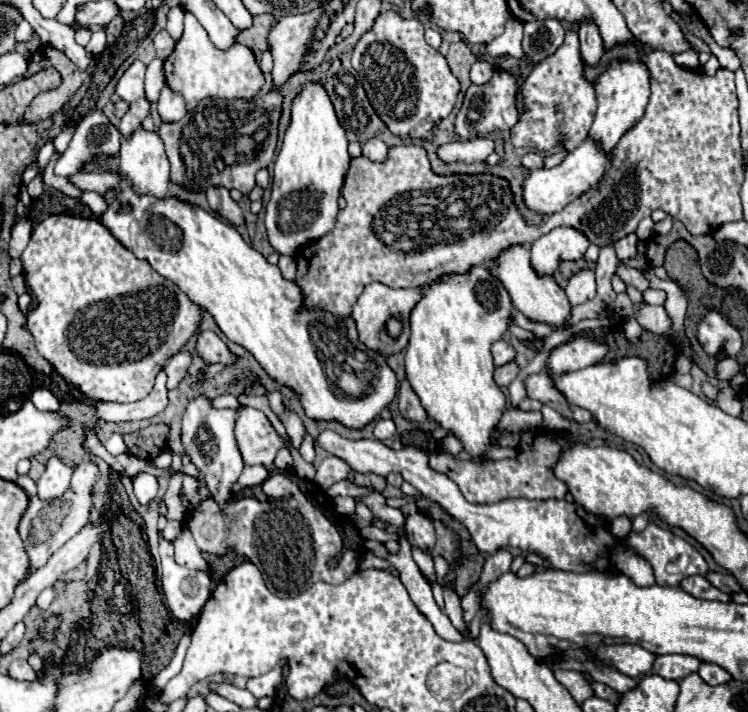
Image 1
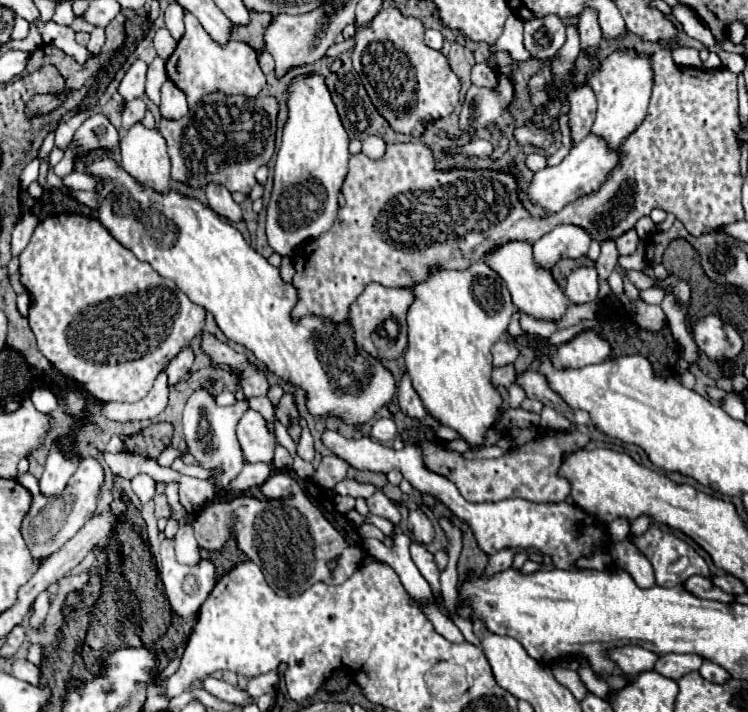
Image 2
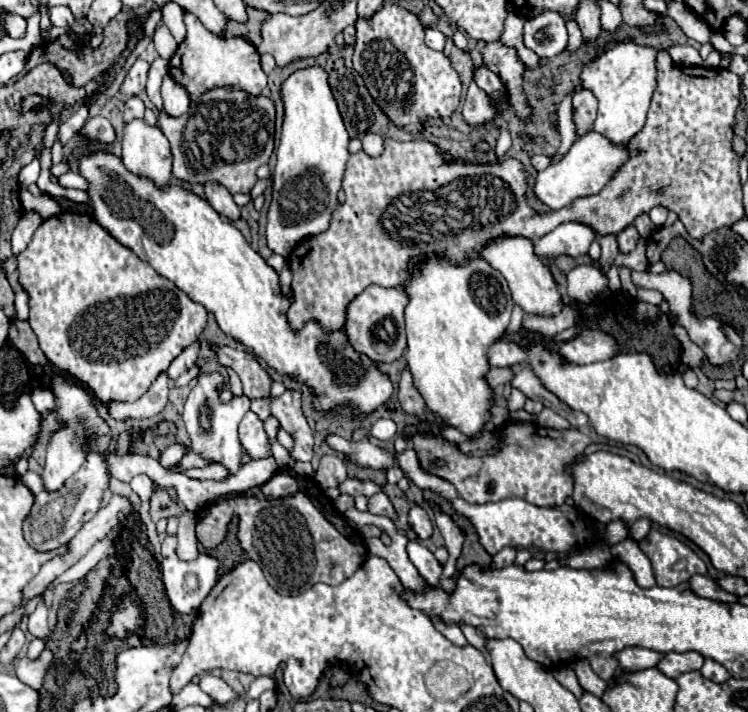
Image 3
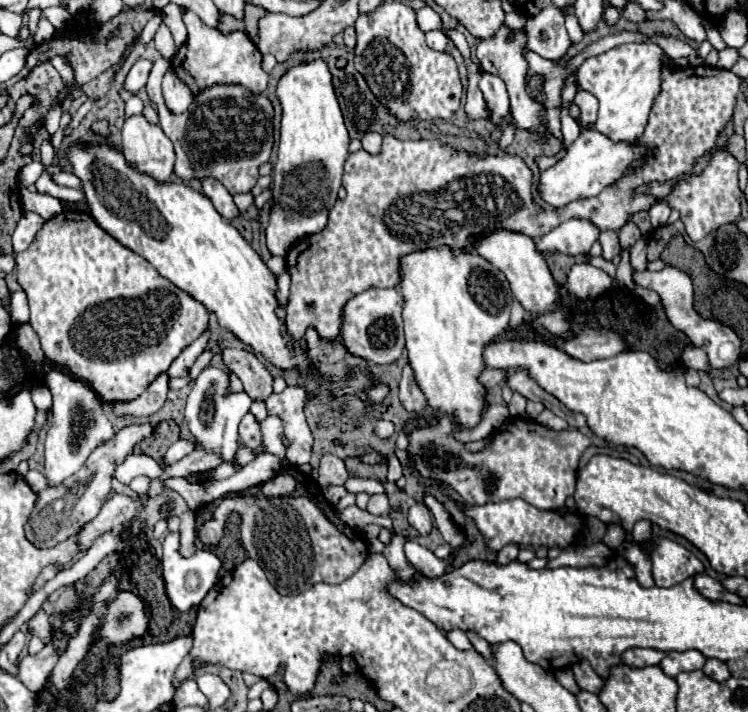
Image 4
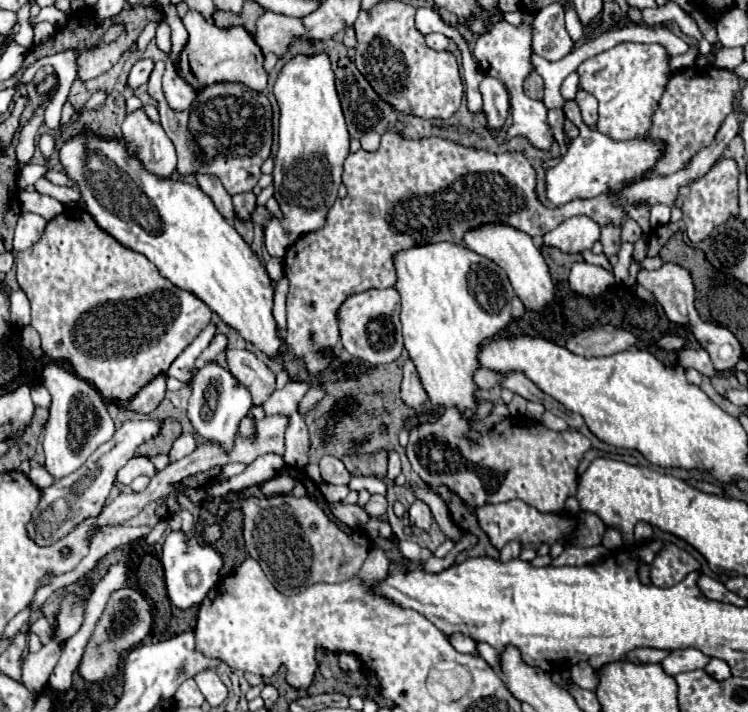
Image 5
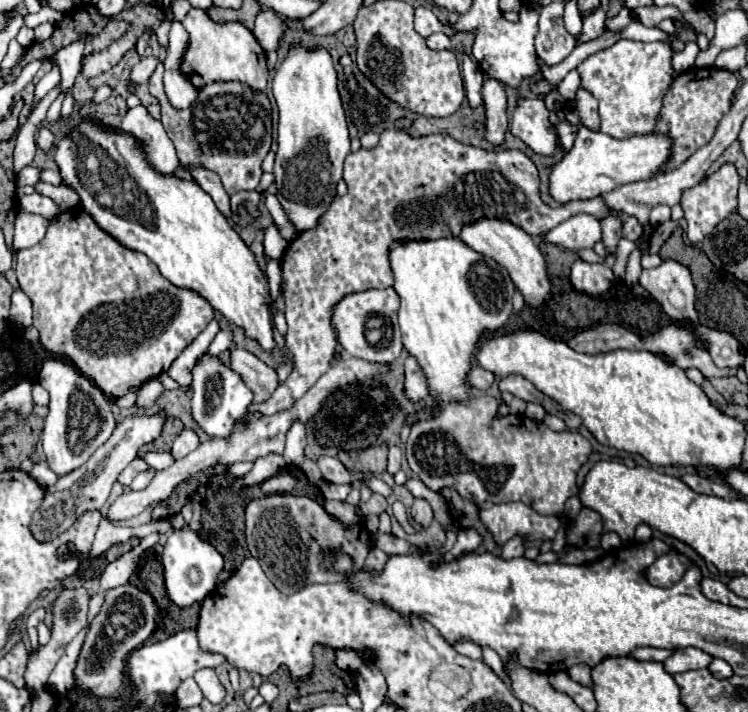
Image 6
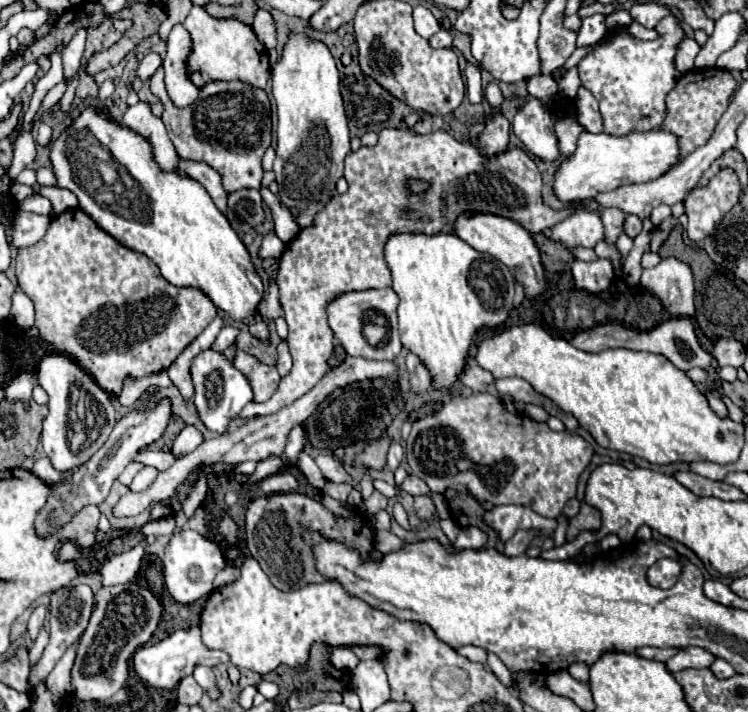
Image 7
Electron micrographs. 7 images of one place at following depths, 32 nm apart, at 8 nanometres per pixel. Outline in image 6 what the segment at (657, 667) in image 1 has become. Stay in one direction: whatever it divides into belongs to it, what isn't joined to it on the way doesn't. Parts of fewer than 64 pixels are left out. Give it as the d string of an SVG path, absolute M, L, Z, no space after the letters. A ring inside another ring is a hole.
M684 648L684 650L676 650L668 660L664 660L664 668L670 674L678 674L694 668L708 668L712 660L714 658L700 648Z

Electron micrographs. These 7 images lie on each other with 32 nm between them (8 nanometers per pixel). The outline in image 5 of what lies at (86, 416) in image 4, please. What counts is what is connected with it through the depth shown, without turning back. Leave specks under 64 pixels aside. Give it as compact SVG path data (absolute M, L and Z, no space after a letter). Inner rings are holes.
M50 360L42 370L42 384L52 396L50 416L44 426L46 468L56 480L60 480L78 470L100 444L108 442L116 426L108 414L102 394L64 364Z

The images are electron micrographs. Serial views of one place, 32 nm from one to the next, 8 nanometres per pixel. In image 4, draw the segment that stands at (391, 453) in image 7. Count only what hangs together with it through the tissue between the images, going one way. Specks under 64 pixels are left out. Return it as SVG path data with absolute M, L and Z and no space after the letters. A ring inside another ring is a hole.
M396 454L388 456L388 482L396 482L402 476L402 466Z

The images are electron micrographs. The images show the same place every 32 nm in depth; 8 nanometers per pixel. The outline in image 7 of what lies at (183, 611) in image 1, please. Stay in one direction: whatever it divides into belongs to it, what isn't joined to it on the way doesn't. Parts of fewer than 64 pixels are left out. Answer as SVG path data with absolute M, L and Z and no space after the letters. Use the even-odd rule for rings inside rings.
M178 530L168 546L166 546L166 554L164 554L164 582L168 592L174 596L176 602L180 604L192 604L198 598L202 598L204 594L212 592L212 582L214 576L226 566L224 554L220 550L220 546L212 540L208 540L206 536L198 534L196 530Z

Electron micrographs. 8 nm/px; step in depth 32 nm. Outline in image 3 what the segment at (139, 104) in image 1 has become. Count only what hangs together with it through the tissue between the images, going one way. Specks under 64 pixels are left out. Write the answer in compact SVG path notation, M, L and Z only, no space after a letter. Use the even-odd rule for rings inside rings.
M128 98L126 110L124 110L124 122L130 122L132 118L140 118L144 112L144 104L140 98Z

